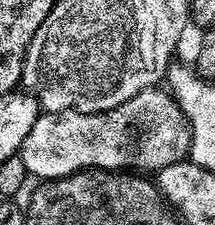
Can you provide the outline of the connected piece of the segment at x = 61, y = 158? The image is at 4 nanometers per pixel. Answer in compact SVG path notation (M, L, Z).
M153 87L138 91L138 95L117 109L101 113L84 113L81 109L41 112L18 155L28 174L43 182L70 176L82 169L124 171L135 167L140 171L144 168L158 171L170 163L185 160L191 142L192 131L176 98L167 88Z

